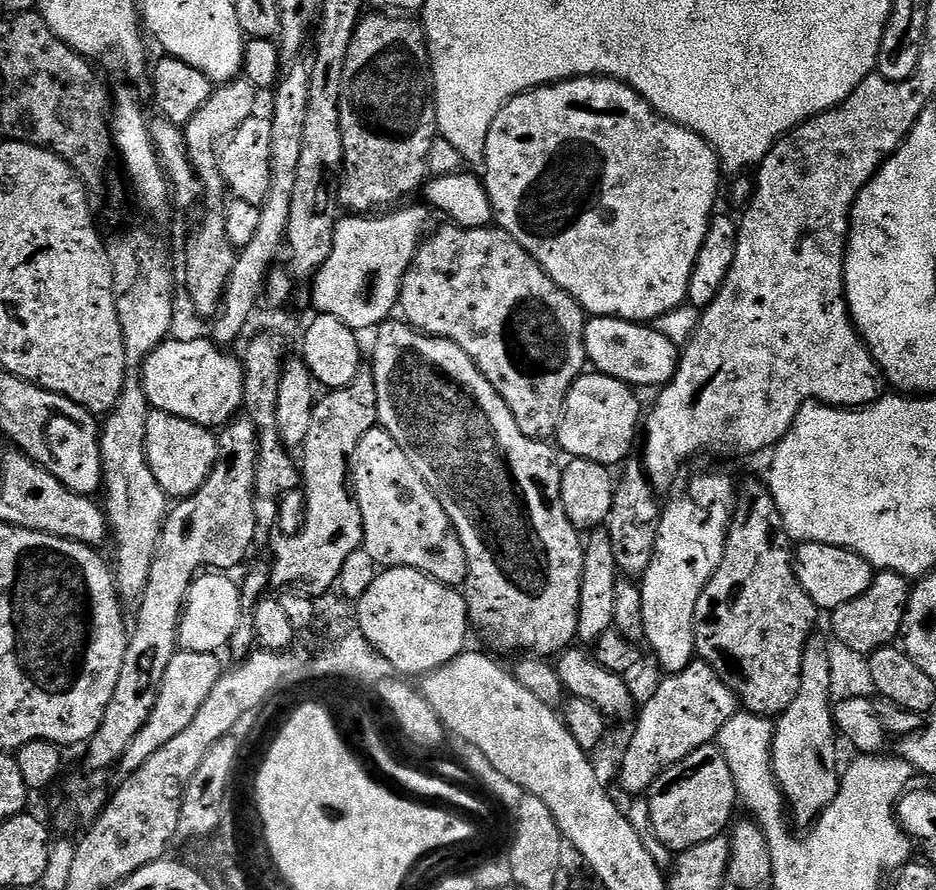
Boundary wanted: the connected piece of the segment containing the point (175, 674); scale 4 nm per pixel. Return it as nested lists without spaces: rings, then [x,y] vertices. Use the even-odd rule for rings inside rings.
[[[178,650],[174,658],[170,658],[170,666],[166,666],[166,674],[158,690],[158,702],[154,702],[154,710],[150,710],[150,718],[146,718],[146,726],[142,726],[138,734],[134,734],[124,755],[122,768],[125,768],[125,773],[138,770],[152,754],[157,753],[166,742],[173,741],[193,721],[221,676],[220,658],[214,652],[183,650]]]

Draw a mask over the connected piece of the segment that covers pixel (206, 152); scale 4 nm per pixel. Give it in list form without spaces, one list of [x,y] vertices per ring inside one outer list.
[[[246,78],[230,80],[227,84],[213,87],[210,98],[204,103],[202,110],[198,110],[198,114],[194,114],[194,118],[190,118],[190,122],[183,125],[182,131],[186,138],[186,146],[192,155],[193,165],[207,199],[209,196],[210,199],[216,200],[226,192],[224,177],[220,175],[220,152],[218,144],[216,148],[216,139],[219,136],[231,137],[238,130],[238,126],[242,126],[242,122],[257,115],[256,95],[258,95],[256,85]]]

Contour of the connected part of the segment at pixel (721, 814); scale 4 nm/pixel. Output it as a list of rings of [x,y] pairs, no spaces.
[[[715,743],[703,744],[698,750],[682,758],[682,762],[666,769],[649,786],[646,799],[650,808],[650,822],[653,823],[654,834],[676,854],[690,850],[702,842],[710,842],[710,838],[715,836],[725,835],[726,829],[734,820],[732,811],[738,808],[734,774],[730,774],[730,766],[726,766],[726,758]]]

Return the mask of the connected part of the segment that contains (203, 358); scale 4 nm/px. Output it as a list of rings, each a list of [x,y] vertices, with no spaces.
[[[176,339],[165,340],[144,359],[142,379],[149,405],[209,430],[223,429],[244,408],[243,363],[211,339]]]

